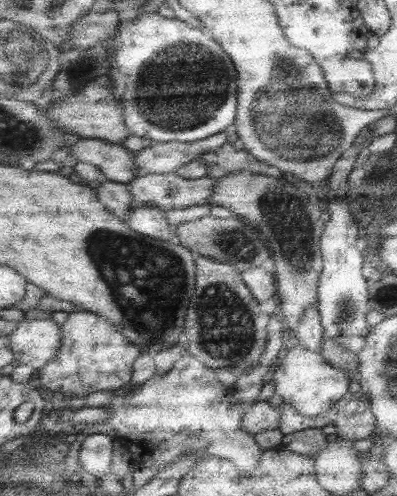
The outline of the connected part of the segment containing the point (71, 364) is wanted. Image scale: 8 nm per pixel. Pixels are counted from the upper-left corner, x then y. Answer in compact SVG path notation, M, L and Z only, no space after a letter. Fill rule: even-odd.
M77 310L61 325L64 343L60 353L36 374L41 386L69 397L86 397L99 390L115 391L132 382L143 348L133 344L115 321L100 313Z

